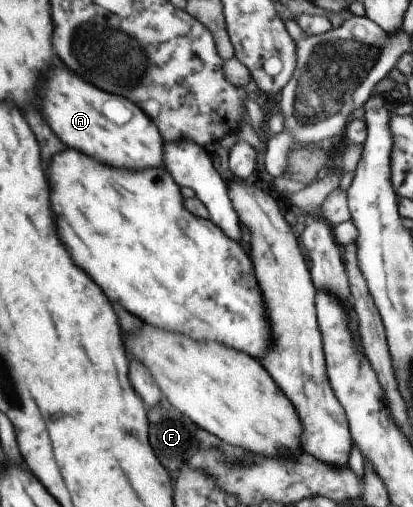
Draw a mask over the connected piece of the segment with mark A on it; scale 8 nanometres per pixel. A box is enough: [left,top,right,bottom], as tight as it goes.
[41,67,163,171]

